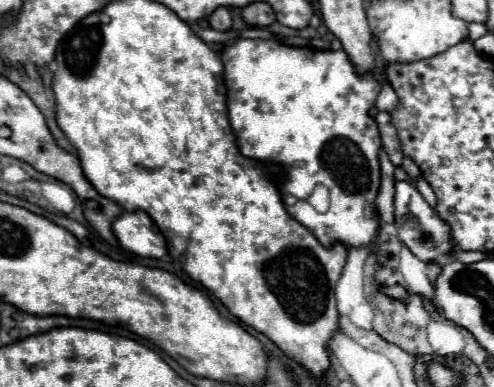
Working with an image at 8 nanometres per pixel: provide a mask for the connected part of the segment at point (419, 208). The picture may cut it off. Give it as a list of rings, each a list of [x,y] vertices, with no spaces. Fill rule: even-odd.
[[[396,182],[396,194],[394,194],[394,222],[398,228],[400,240],[410,248],[410,252],[420,258],[422,262],[432,260],[444,260],[454,250],[454,244],[450,240],[450,228],[446,222],[442,222],[436,212],[426,204],[422,194],[416,190],[410,182]]]

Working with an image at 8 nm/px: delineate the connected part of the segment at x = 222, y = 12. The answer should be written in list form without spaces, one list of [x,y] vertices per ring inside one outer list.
[[[218,8],[218,10],[214,10],[214,14],[210,16],[210,26],[212,26],[214,30],[220,30],[220,32],[232,30],[232,18],[230,18],[228,8]]]

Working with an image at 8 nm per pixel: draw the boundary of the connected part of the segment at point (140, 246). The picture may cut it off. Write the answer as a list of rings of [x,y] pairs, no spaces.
[[[122,212],[114,222],[112,230],[124,250],[142,258],[162,258],[166,254],[166,240],[152,218],[142,212]]]

